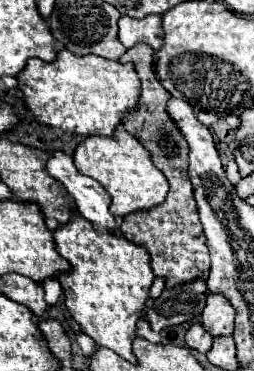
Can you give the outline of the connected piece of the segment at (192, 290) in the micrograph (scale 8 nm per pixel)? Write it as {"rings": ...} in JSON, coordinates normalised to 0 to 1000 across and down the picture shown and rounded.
{"rings":[[[772,749],[764,760],[732,760],[717,771],[654,776],[606,809],[598,836],[583,836],[583,868],[598,889],[630,895],[661,879],[772,863],[795,846],[819,792],[819,771],[787,749]]]}

